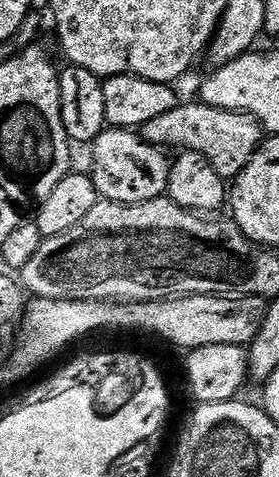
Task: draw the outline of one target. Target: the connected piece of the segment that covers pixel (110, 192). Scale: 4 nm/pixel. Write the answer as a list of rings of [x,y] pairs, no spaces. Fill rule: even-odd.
[[[106,129],[91,144],[91,178],[98,196],[111,203],[146,203],[160,199],[169,189],[171,159],[162,148],[148,143],[133,129]]]

